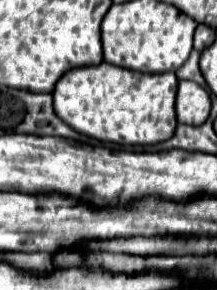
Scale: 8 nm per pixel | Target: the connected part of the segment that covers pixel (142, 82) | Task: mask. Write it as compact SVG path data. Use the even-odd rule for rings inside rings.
M101 63L67 71L55 85L55 113L77 133L117 145L155 145L173 137L177 127L175 73L137 73Z

